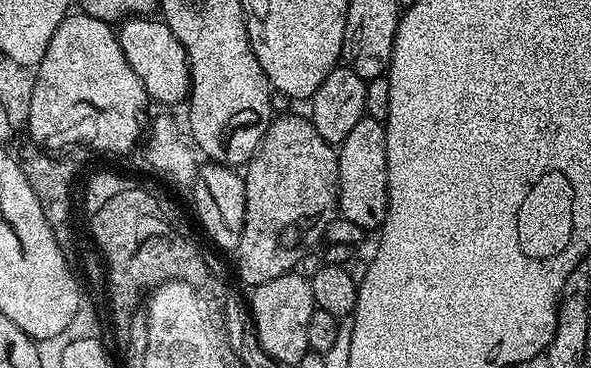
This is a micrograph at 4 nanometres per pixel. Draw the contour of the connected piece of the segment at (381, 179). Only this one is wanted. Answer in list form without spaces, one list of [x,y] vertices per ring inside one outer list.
[[[365,115],[342,144],[337,145],[338,153],[338,212],[341,219],[356,222],[363,230],[381,229],[388,210],[388,158],[386,157],[386,126],[381,120]]]

